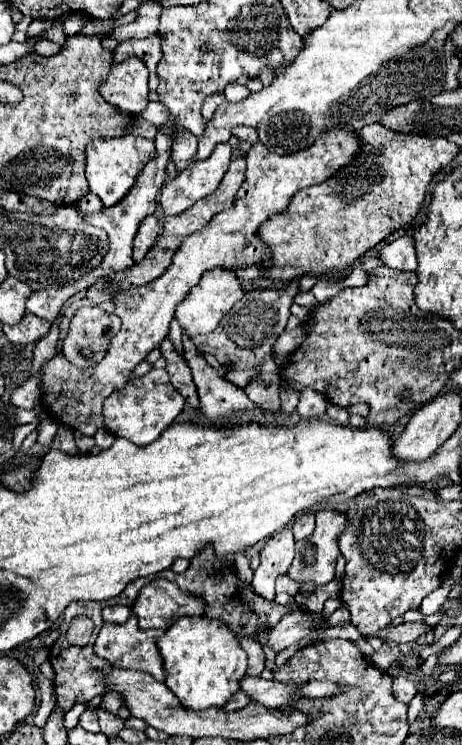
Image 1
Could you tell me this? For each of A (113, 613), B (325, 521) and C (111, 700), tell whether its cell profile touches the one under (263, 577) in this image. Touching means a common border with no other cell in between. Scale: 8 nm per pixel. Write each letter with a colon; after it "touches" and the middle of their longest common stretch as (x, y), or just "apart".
A: apart
B: touches (292, 558)
C: apart

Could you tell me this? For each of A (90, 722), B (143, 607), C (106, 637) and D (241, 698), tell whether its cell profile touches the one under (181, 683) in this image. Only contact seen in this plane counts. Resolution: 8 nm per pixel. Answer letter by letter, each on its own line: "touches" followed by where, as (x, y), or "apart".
A: apart
B: touches (183, 616)
C: touches (161, 655)
D: touches (231, 698)

